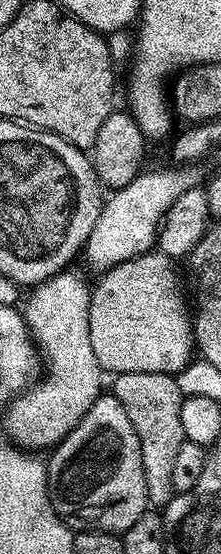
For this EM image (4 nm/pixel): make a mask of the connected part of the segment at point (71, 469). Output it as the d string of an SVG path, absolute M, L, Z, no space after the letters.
M102 394L94 402L94 406L90 406L90 410L86 410L86 414L78 422L78 426L65 440L60 441L51 449L52 457L47 457L48 466L48 496L52 500L54 510L64 519L64 523L73 530L85 532L86 530L102 530L103 532L114 532L123 534L126 530L130 530L130 526L134 526L134 522L138 522L138 518L142 518L142 514L149 511L150 505L148 495L146 494L146 474L142 474L142 446L138 434L134 434L134 426L130 422L130 417L126 414L126 410L122 406L122 402L118 402L118 398L111 394Z

